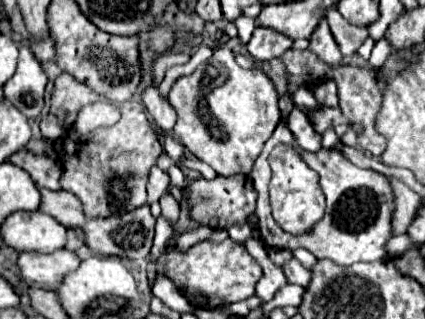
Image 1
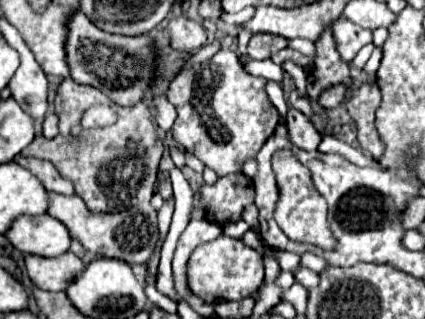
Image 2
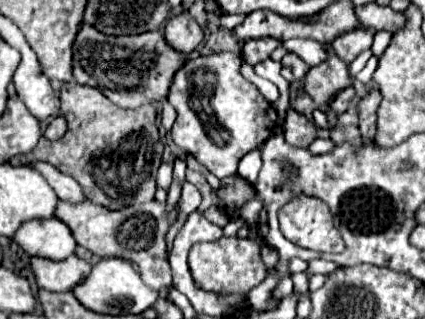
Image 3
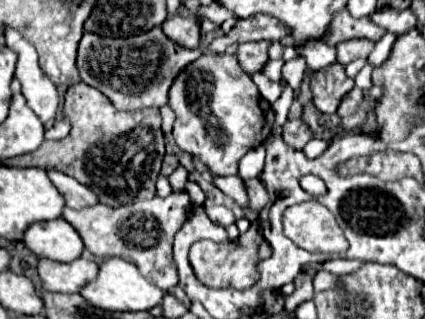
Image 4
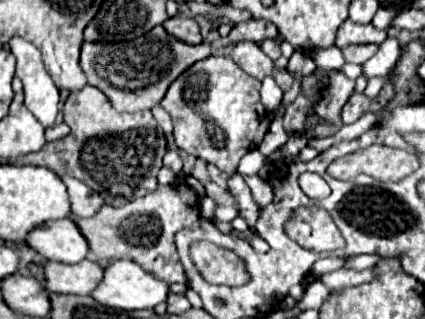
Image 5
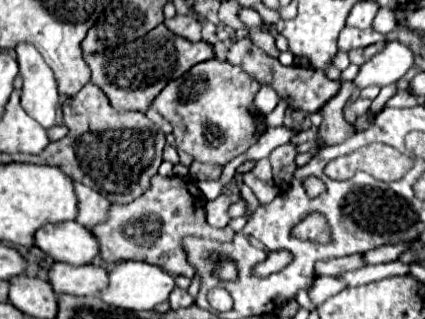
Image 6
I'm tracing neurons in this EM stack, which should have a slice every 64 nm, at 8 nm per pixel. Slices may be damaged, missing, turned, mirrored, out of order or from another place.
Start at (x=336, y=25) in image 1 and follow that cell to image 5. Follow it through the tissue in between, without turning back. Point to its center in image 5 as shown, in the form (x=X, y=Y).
(x=359, y=55)

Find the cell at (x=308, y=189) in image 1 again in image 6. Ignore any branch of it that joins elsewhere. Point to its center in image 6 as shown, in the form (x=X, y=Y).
(x=315, y=227)

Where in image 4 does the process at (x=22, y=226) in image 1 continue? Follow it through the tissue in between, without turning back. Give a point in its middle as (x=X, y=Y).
(x=58, y=241)

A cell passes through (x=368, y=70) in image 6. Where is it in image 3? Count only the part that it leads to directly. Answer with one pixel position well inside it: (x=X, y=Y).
(x=382, y=41)

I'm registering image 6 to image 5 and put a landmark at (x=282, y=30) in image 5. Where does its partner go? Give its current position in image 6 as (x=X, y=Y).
(x=282, y=30)

